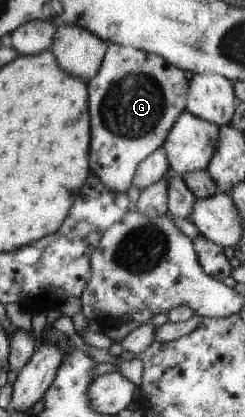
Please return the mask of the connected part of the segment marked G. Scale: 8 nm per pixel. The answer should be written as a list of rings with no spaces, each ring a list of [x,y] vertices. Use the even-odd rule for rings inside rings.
[[[108,44],[97,73],[87,82],[87,111],[91,123],[88,168],[108,192],[127,191],[137,164],[162,145],[168,129],[185,110],[188,81],[181,69],[169,65],[161,56],[121,44]]]

